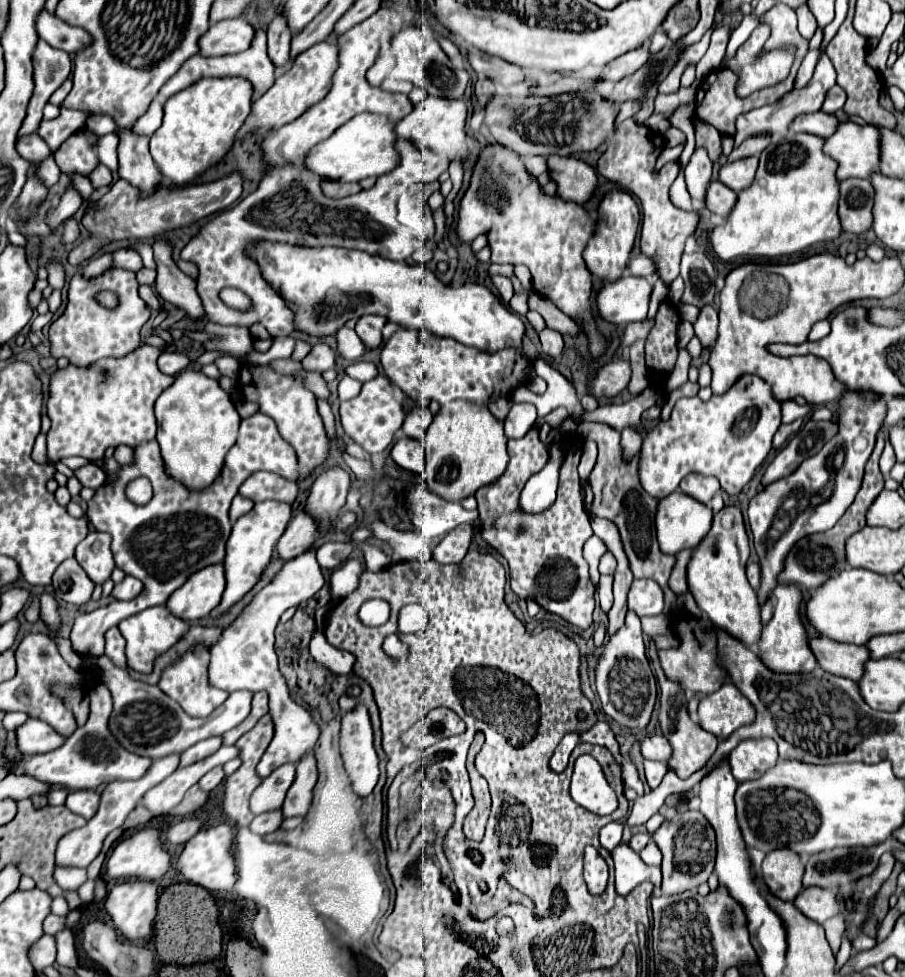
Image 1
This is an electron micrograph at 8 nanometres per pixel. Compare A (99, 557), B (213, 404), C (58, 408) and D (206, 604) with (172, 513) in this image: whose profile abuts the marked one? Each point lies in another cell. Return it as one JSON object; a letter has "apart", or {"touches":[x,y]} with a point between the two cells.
{"A":{"touches":[110,542]},"B":{"touches":[213,479]},"C":{"touches":[144,442]},"D":{"touches":[189,577]}}

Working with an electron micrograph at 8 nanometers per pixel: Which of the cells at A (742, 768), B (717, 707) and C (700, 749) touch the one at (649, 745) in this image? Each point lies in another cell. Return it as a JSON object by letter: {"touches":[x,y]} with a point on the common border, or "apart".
{"A":"apart","B":"apart","C":{"touches":[669,746]}}

